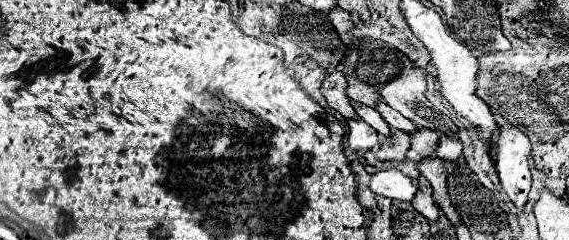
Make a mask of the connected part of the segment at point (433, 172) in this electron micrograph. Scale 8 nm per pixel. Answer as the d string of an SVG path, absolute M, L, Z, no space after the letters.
M431 155L431 157L423 157L417 165L419 173L425 175L429 179L429 183L433 185L433 191L435 191L435 199L437 203L441 203L441 207L445 209L453 209L451 201L449 201L449 193L447 193L447 173L445 173L445 163Z

